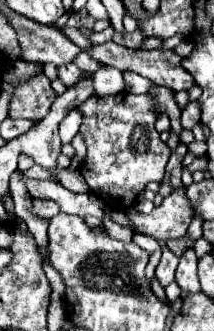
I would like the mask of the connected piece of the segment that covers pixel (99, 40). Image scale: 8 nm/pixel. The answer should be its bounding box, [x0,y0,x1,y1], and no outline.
[79,27,114,44]

